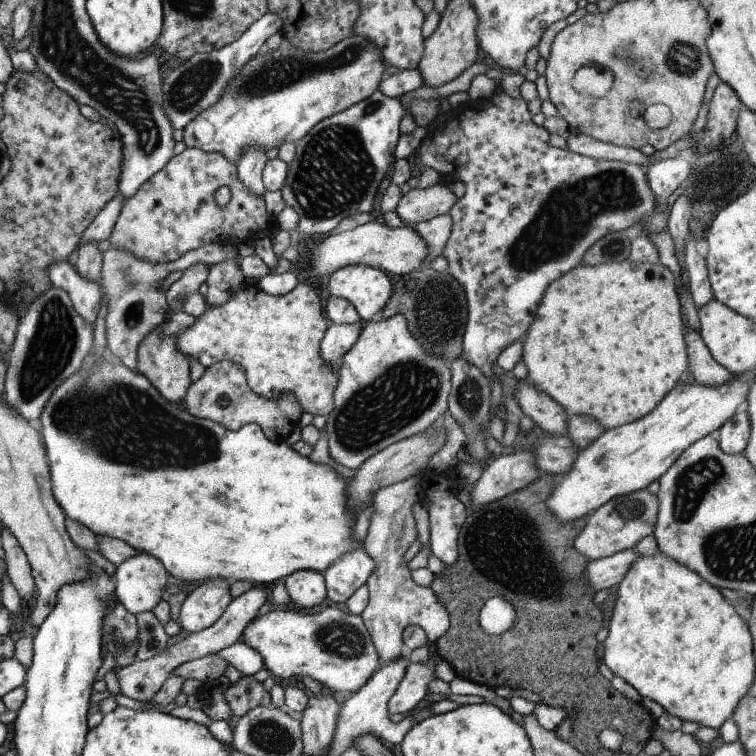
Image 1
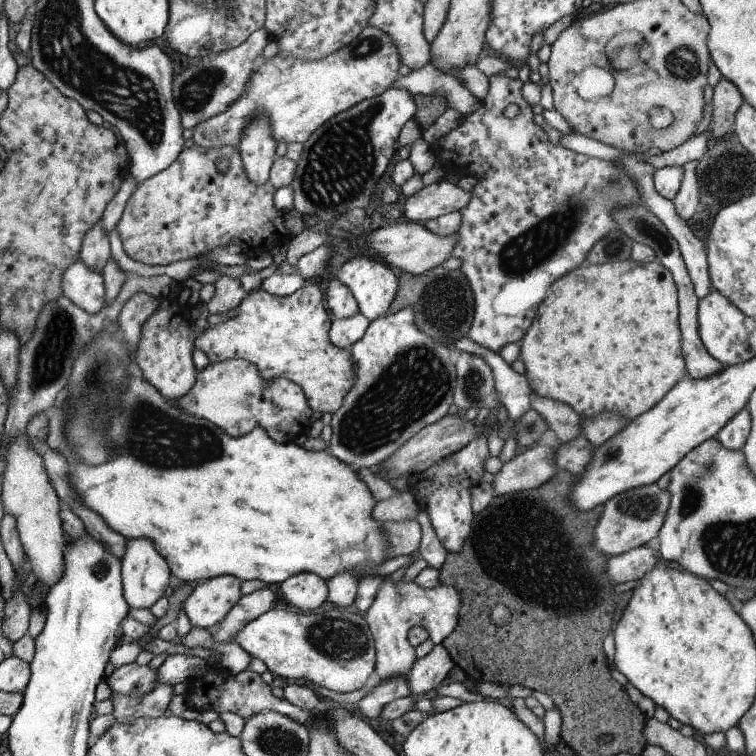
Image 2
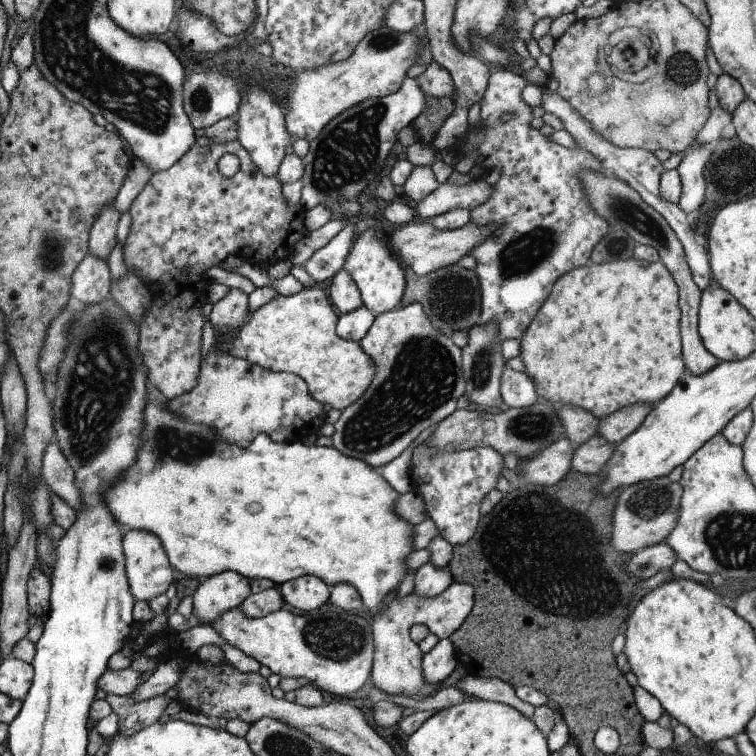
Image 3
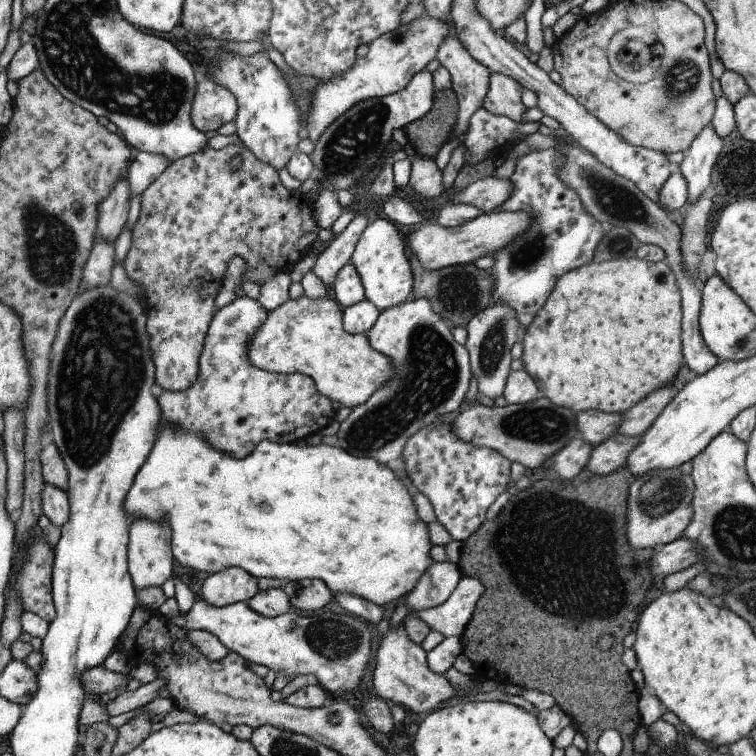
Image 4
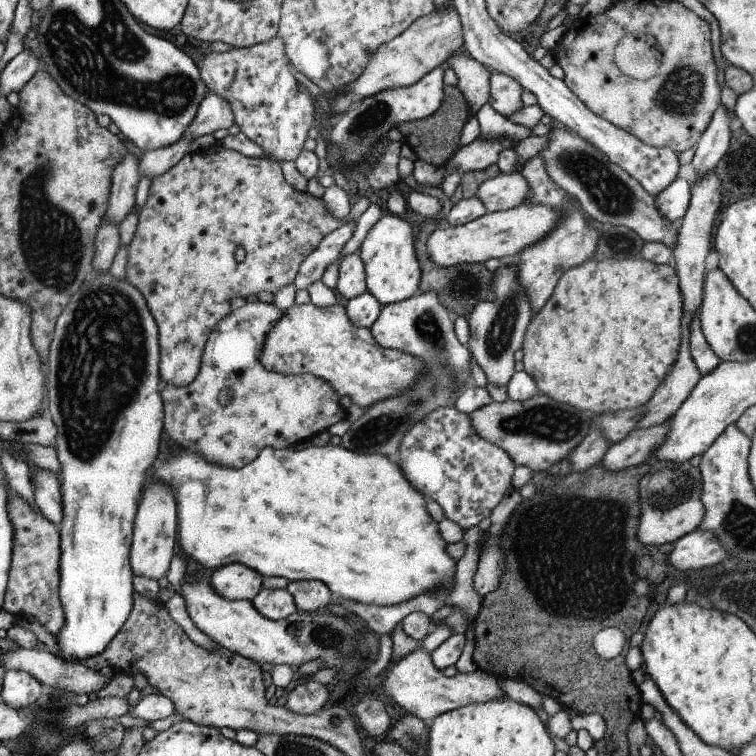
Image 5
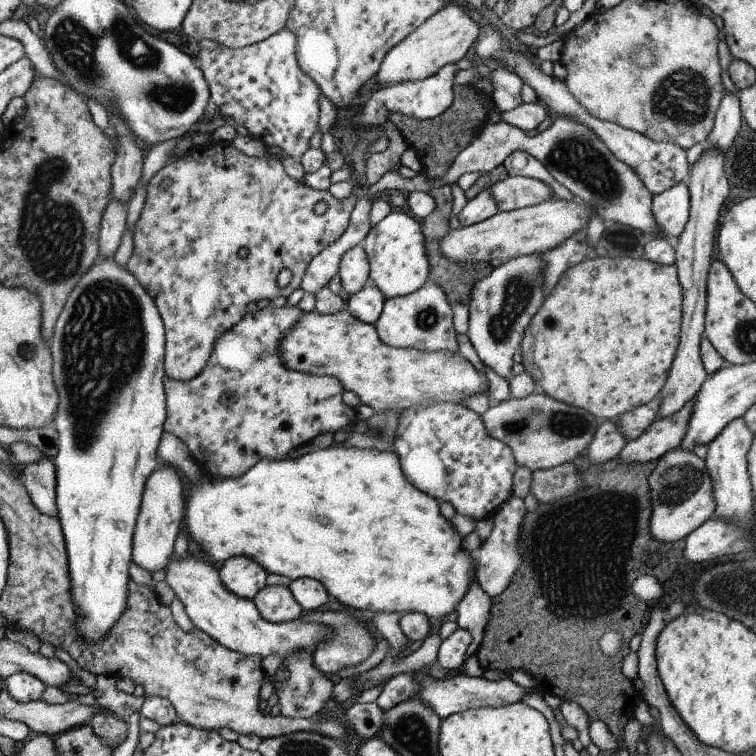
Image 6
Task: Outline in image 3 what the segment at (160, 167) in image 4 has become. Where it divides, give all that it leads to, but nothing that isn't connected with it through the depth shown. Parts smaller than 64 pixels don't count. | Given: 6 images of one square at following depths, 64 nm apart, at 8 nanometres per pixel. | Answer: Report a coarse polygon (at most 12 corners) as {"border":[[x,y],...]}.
{"border":[[134,158],[114,208],[118,214],[129,210],[132,202],[154,176]]}

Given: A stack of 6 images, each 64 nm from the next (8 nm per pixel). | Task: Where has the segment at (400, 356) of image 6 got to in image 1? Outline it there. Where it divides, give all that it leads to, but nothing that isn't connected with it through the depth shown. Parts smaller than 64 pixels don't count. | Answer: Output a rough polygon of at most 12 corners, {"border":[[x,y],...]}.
{"border":[[246,285],[176,336],[252,392],[334,410],[317,291]]}

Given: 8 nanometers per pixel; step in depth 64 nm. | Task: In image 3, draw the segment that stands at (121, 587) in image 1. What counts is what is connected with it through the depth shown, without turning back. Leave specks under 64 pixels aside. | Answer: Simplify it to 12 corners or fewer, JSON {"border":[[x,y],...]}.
{"border":[[132,530],[126,574],[134,600],[150,602],[174,583],[154,534]]}

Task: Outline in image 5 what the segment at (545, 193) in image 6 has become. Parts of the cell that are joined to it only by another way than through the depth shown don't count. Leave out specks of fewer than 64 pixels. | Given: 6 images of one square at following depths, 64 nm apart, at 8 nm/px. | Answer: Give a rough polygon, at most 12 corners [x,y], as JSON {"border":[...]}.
{"border":[[519,172],[482,182],[476,198],[488,213],[524,205],[530,194]]}

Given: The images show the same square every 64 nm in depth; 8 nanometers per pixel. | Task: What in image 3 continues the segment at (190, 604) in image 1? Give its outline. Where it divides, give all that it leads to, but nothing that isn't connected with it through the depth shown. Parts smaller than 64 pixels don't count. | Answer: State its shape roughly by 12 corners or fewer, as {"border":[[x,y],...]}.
{"border":[[234,572],[202,580],[194,614],[212,622],[252,594]]}

